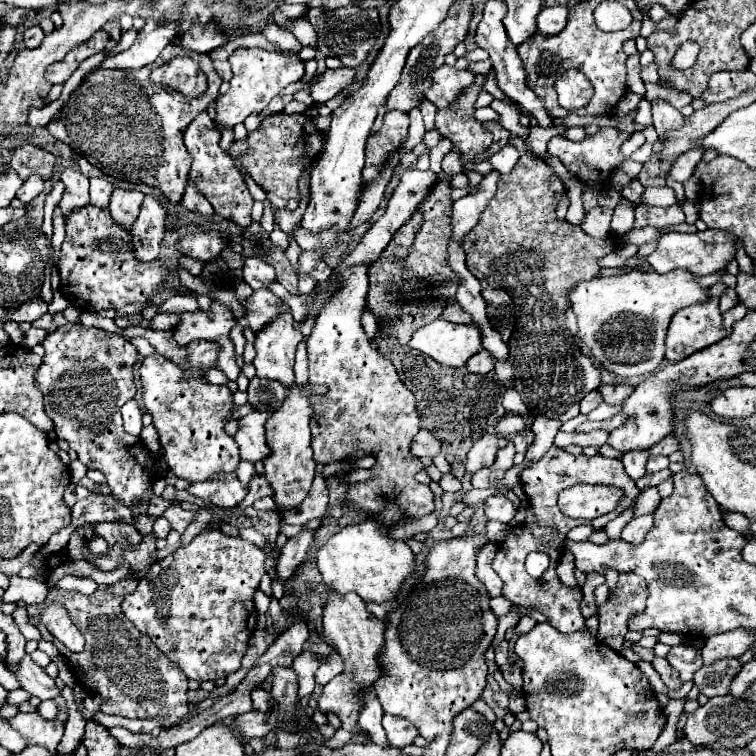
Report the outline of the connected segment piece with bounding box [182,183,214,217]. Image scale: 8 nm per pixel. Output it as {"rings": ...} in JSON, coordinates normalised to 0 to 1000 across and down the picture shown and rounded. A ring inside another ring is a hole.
{"rings":[[[249,242],[249,247],[246,247],[241,271],[243,271],[249,279],[259,279],[259,282],[267,282],[267,284],[272,284],[272,287],[280,287],[280,284],[283,284],[280,271],[270,263],[270,258],[265,258],[265,255],[259,253],[259,247],[257,247],[254,242]]]}

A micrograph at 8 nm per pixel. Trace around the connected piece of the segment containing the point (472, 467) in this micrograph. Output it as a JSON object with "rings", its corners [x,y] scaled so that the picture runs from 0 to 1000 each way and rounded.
{"rings":[[[653,573],[638,575],[622,594],[619,607],[616,607],[616,623],[630,626],[640,618],[648,618],[656,610],[659,599],[659,578]]]}

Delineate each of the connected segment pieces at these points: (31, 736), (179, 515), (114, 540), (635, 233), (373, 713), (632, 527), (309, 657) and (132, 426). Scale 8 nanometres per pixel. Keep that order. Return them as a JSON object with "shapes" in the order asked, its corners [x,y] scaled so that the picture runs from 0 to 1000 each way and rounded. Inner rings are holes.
{"shapes":[[[[24,943],[19,951],[13,951],[13,959],[40,983],[56,983],[61,991],[74,991],[85,972],[85,956],[58,954],[50,943]]],[[[225,671],[225,673],[220,673],[217,684],[225,689],[225,694],[228,694],[235,705],[243,705],[246,697],[259,687],[259,679],[257,679],[257,676],[243,676],[241,671]]],[[[130,692],[127,694],[127,708],[132,708],[143,724],[148,721],[161,721],[164,726],[180,724],[188,716],[188,708],[180,702],[180,697],[172,697],[167,692]]],[[[852,300],[852,303],[836,303],[833,308],[828,308],[828,319],[833,319],[833,321],[839,321],[839,324],[849,324],[849,321],[857,321],[857,319],[862,319],[862,316],[868,316],[870,313],[870,306],[873,303],[868,303],[868,300]]],[[[487,911],[481,917],[481,938],[476,940],[476,962],[484,964],[489,972],[492,972],[492,980],[497,985],[513,985],[511,980],[511,970],[508,970],[508,962],[505,962],[505,933],[495,917],[495,911]]],[[[849,681],[849,684],[839,684],[823,702],[823,713],[828,718],[849,718],[852,708],[862,700],[862,681]]],[[[402,861],[394,866],[386,877],[386,885],[394,890],[394,922],[410,922],[417,909],[417,890],[421,885],[421,874],[415,872],[413,861]],[[405,909],[405,911],[402,911]]],[[[175,528],[161,538],[161,552],[164,552],[164,567],[172,575],[185,575],[188,570],[188,541],[183,533]]]]}

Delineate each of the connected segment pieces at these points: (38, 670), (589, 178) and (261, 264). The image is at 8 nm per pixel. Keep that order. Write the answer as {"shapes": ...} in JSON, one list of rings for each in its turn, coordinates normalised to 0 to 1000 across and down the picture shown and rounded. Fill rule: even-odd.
{"shapes":[[[[32,866],[21,888],[24,901],[29,903],[29,911],[34,911],[40,919],[50,925],[74,925],[79,919],[79,911],[71,906],[71,898],[66,898],[56,882],[50,882],[40,866]]],[[[796,168],[788,179],[778,179],[778,181],[774,181],[770,187],[765,187],[765,189],[749,184],[746,179],[738,179],[738,181],[733,181],[733,184],[725,187],[725,202],[733,205],[733,208],[738,208],[746,216],[746,221],[759,234],[765,234],[767,239],[772,239],[778,245],[783,245],[783,242],[802,245],[807,239],[807,231],[825,213],[825,208],[820,205],[820,192],[828,184],[833,184],[833,181],[836,179],[823,176],[823,173],[812,171],[812,168]]],[[[331,340],[325,343],[325,351],[323,351],[323,372],[339,385],[339,382],[349,382],[354,380],[360,372],[365,372],[365,364],[362,364],[362,353],[357,353],[349,343],[341,343],[341,340]]]]}

